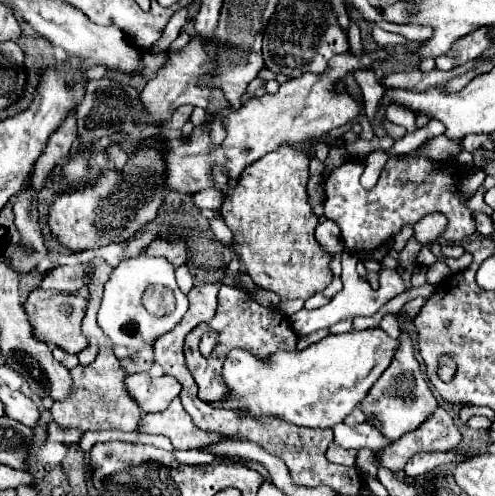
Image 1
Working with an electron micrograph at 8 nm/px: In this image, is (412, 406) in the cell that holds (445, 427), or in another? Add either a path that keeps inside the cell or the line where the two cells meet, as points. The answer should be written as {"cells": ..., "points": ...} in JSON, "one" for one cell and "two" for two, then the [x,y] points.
{"cells":"two","points":[[390,441],[398,440],[407,432],[412,432],[419,428],[438,406]]}

